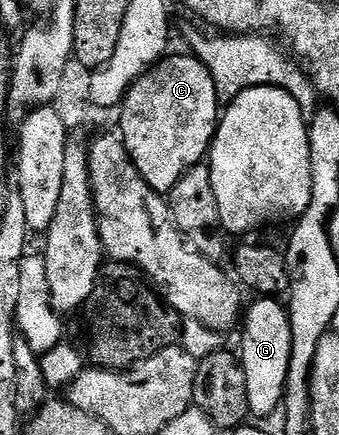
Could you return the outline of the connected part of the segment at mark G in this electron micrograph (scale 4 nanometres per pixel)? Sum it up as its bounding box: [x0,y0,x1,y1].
[240,297,291,417]

